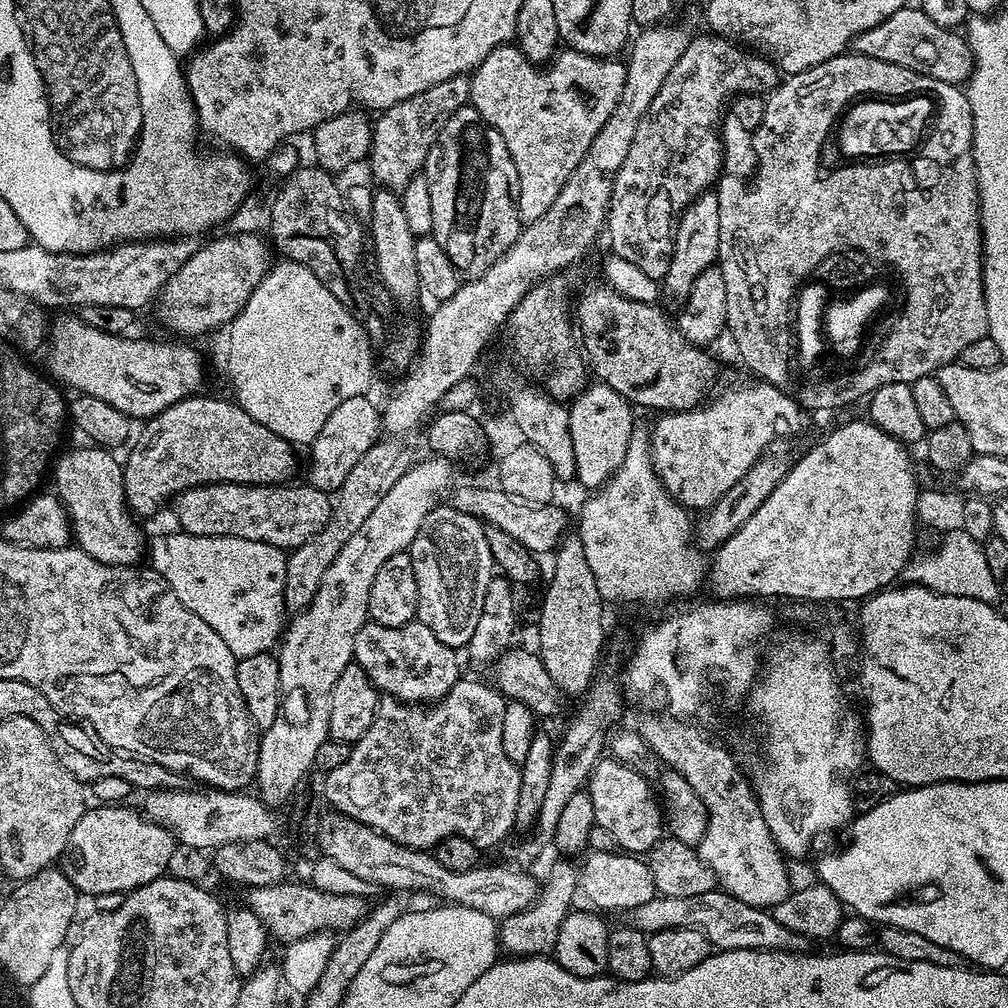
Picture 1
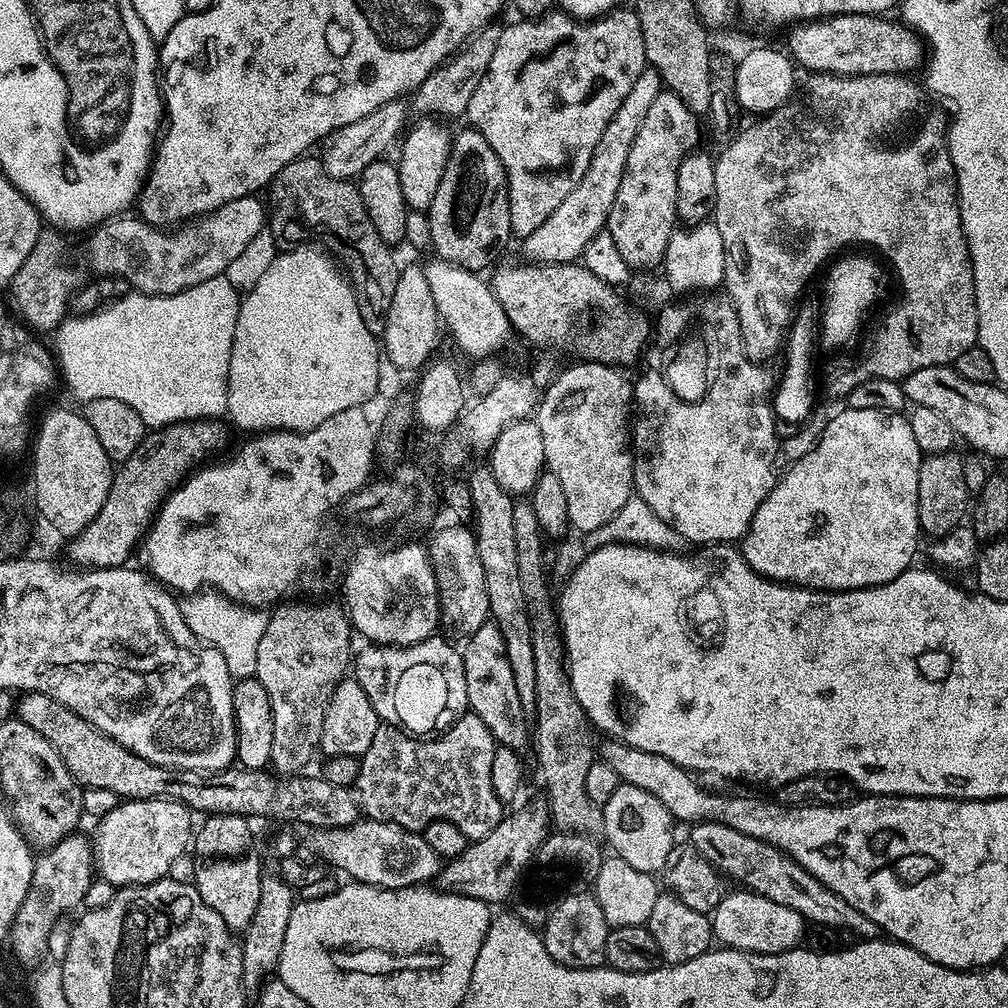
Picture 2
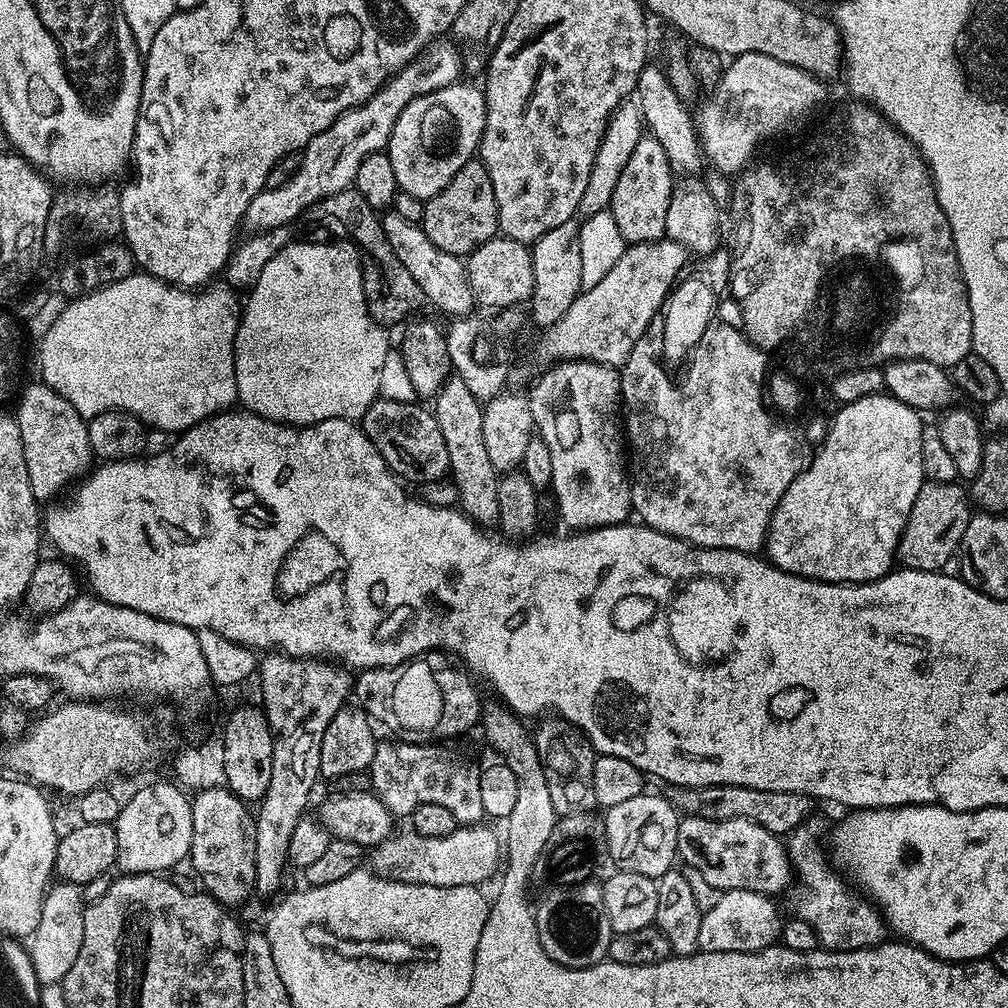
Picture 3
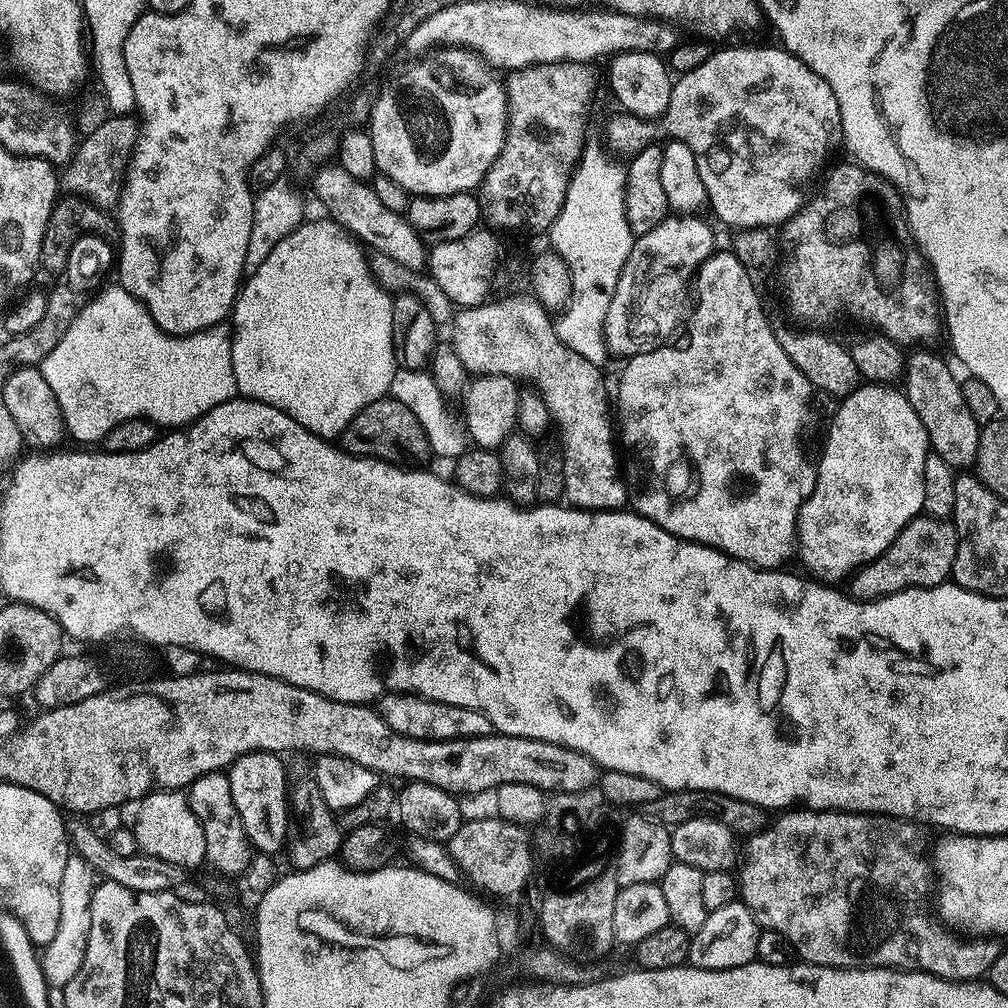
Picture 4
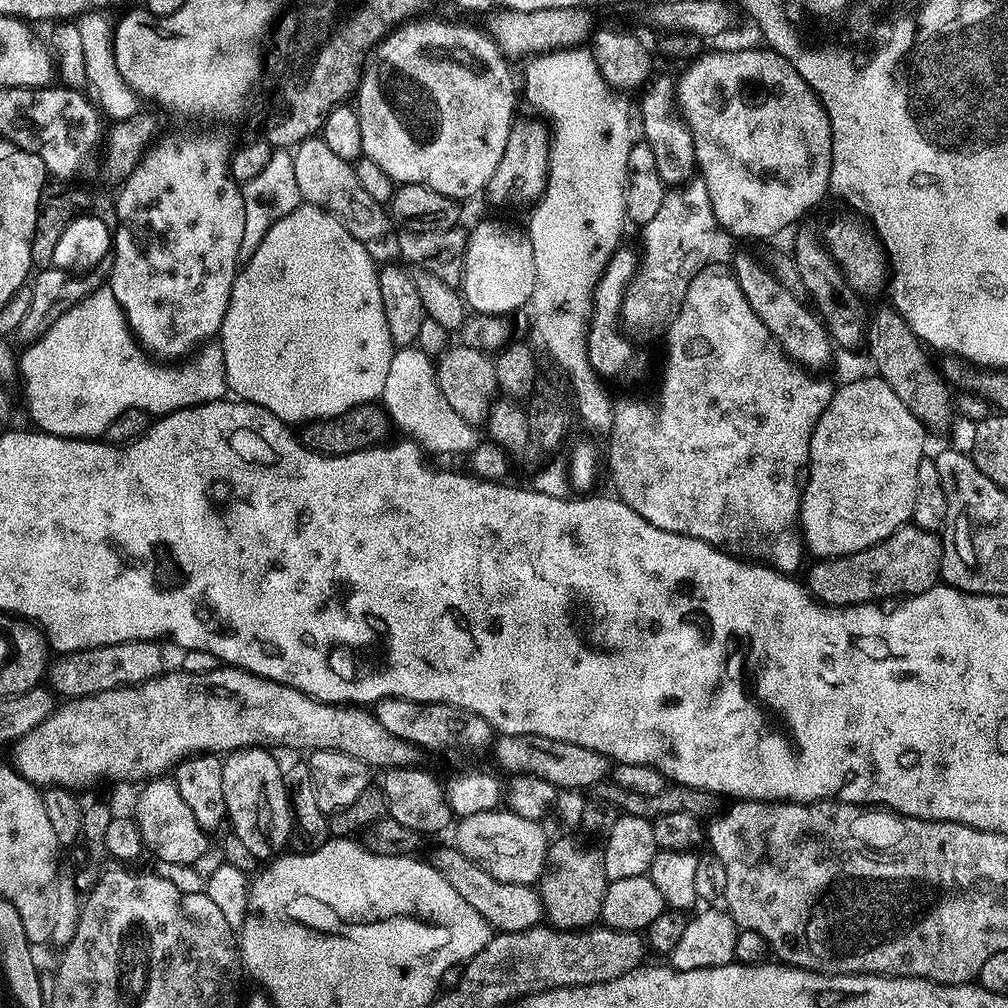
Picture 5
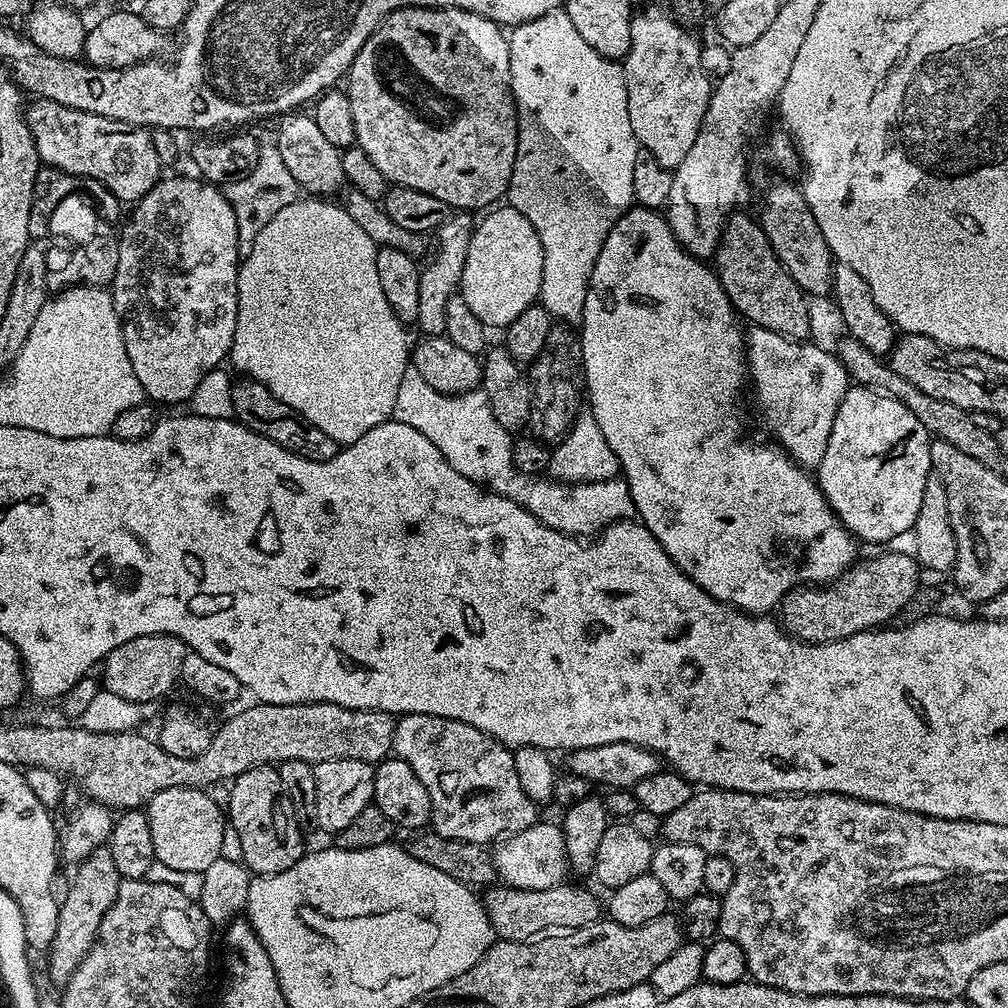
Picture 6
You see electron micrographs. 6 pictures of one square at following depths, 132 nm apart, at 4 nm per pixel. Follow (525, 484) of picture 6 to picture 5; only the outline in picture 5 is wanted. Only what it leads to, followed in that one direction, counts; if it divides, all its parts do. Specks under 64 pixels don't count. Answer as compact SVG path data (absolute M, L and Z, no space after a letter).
M400 346L393 351L392 354L392 361L390 362L390 371L386 374L386 386L384 387L384 395L382 397L382 407L385 412L388 413L389 421L393 425L396 424L398 427L401 428L403 435L407 437L407 439L417 443L420 445L421 448L424 449L425 453L433 454L432 452L437 452L440 456L456 456L459 452L467 452L471 453L473 449L476 448L478 444L478 439L476 439L476 431L477 429L470 423L469 420L464 420L462 418L462 414L456 413L451 407L450 402L446 402L446 398L442 398L442 390L438 386L438 382L436 381L436 370L434 367L434 360L433 357L428 356L425 354L419 346Z

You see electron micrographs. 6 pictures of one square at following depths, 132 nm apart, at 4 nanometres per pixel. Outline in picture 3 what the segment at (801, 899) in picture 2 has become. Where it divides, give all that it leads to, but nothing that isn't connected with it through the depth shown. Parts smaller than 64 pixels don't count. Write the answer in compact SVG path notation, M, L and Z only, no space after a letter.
M687 815L679 824L678 838L677 853L681 861L697 868L712 887L723 892L744 889L775 896L793 881L793 866L785 843L775 833L749 819L710 820Z

